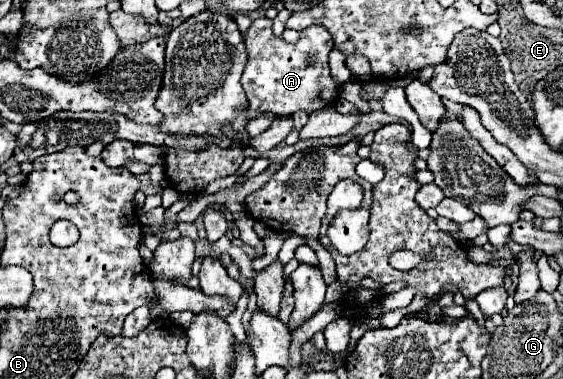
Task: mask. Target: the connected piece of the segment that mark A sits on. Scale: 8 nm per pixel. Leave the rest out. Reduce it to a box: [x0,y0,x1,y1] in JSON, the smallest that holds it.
[242,16,340,120]

